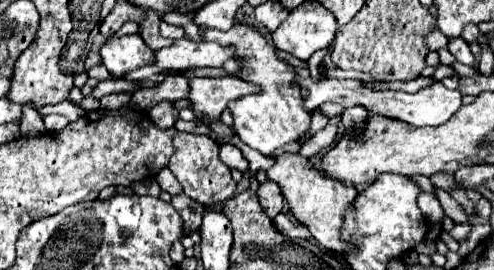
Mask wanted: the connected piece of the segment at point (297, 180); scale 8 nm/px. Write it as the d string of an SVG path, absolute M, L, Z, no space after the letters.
M282 153L280 157L276 157L274 167L270 167L266 173L268 173L268 179L270 181L274 181L274 183L280 185L282 195L284 195L284 199L290 205L290 213L300 223L304 223L310 229L310 233L314 235L314 239L322 247L332 249L336 253L348 253L348 251L354 251L356 249L354 243L342 239L344 217L352 209L354 199L358 195L358 191L354 187L348 187L348 185L344 185L340 181L326 179L320 171L316 171L312 167L312 163L308 159L304 159L298 153L294 153L294 155Z

